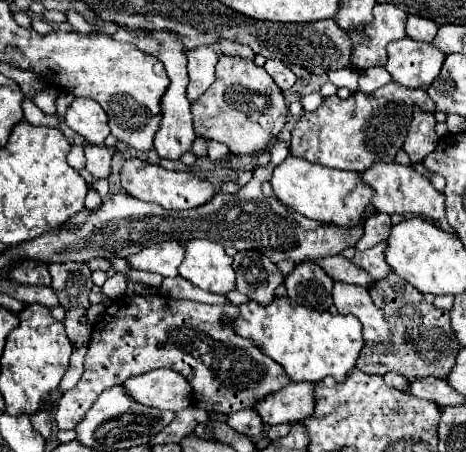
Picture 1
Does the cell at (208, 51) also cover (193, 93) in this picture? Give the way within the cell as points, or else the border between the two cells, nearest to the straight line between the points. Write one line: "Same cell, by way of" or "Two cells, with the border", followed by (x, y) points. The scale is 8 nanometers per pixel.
Same cell, by way of (205, 74)

